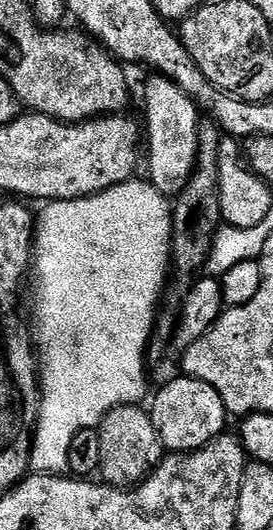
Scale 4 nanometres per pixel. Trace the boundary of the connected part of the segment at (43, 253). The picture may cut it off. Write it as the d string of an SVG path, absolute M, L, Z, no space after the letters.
M142 181L118 182L100 194L47 202L35 218L33 345L37 351L40 400L39 421L35 423L31 444L34 473L62 475L67 470L69 443L77 432L94 430L113 408L137 406L143 397L148 397L147 346L167 286L173 206L150 181Z

